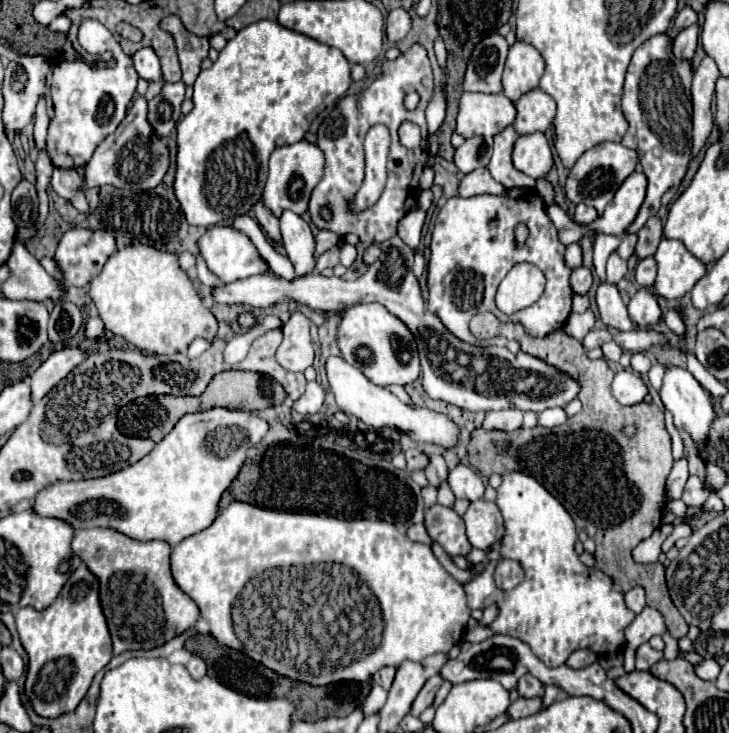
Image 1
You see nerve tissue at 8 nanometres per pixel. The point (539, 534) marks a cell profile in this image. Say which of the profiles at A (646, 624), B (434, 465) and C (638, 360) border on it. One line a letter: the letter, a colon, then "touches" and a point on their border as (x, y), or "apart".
A: touches (624, 631)
B: apart
C: apart

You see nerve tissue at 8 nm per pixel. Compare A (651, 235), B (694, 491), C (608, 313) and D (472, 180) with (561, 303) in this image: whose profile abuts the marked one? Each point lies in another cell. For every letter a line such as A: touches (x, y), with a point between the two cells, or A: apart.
A: apart
B: apart
C: apart
D: touches (481, 194)

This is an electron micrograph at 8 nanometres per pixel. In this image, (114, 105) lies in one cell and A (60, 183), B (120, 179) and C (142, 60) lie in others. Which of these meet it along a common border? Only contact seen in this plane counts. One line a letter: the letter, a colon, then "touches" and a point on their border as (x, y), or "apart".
A: touches (65, 167)
B: touches (115, 129)
C: touches (134, 67)

